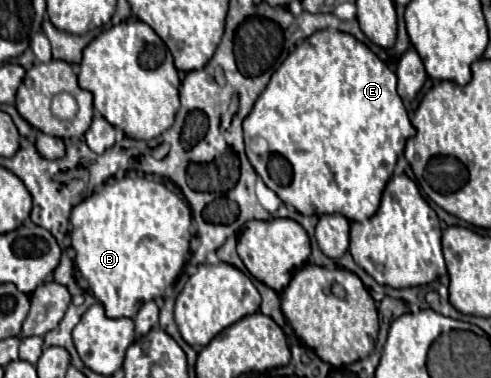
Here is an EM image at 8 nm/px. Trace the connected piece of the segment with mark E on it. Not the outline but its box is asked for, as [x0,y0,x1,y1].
[244,30,414,222]

